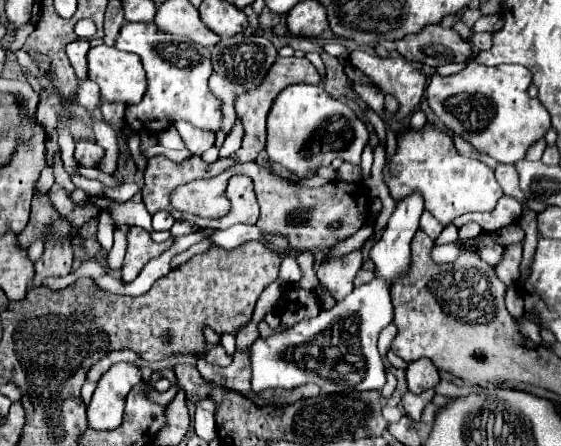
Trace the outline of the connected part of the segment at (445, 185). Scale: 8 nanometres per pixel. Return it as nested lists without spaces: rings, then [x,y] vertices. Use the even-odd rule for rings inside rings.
[[[430,121],[422,129],[408,127],[398,133],[396,153],[388,159],[382,175],[394,201],[420,193],[424,199],[424,209],[430,211],[444,227],[464,213],[492,211],[504,195],[494,179],[494,171],[478,159],[460,157],[454,149],[450,133]]]

